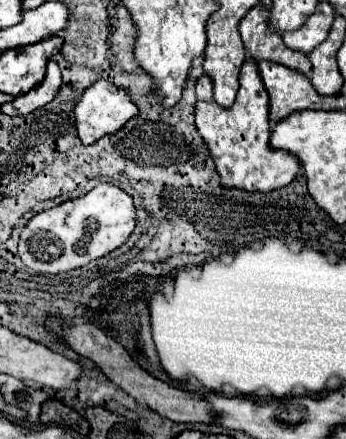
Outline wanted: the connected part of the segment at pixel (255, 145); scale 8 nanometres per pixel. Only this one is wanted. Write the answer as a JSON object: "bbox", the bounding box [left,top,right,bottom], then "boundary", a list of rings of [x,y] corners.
{"bbox":[195,60,299,192],"boundary":[[[255,60],[243,64],[241,86],[231,108],[221,108],[213,100],[213,84],[207,74],[197,80],[195,94],[195,126],[209,148],[223,188],[239,188],[245,192],[271,192],[291,184],[299,170],[299,162],[293,154],[285,150],[269,148],[269,96],[265,92],[265,86],[261,84],[261,78],[257,76]]]}

